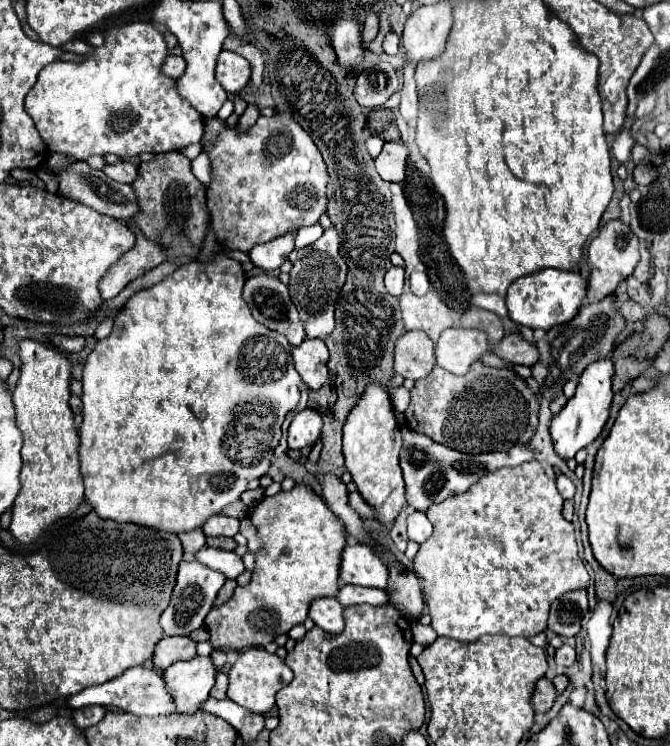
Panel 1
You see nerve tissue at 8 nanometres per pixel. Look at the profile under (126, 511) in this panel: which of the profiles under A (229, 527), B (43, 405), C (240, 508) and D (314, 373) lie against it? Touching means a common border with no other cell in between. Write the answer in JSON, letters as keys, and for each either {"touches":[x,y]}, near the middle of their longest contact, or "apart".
{"A":{"touches":[209,517]},"B":{"touches":[78,464]},"C":{"touches":[228,504]},"D":{"touches":[295,366]}}

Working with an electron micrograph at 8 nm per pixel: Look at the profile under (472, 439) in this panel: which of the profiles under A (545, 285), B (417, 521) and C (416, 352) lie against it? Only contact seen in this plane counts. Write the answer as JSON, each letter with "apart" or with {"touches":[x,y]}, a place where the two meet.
{"A":"apart","B":"apart","C":{"touches":[427,376]}}

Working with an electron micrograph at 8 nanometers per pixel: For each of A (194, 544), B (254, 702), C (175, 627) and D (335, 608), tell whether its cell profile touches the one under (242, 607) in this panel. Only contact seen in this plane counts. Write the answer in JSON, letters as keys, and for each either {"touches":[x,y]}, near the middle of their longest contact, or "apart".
{"A":"apart","B":{"touches":[251,647]},"C":{"touches":[206,615]},"D":{"touches":[318,597]}}

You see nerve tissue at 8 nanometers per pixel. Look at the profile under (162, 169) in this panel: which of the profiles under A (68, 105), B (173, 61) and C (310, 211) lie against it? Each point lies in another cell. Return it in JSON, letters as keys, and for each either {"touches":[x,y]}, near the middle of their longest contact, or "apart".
{"A":{"touches":[168,151]},"B":"apart","C":{"touches":[206,200]}}

